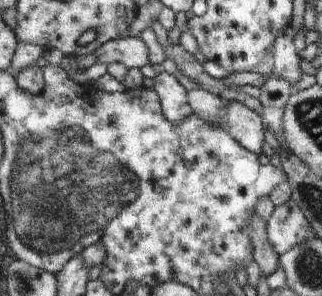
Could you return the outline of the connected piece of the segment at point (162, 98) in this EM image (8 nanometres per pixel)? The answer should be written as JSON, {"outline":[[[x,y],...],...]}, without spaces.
{"outline":[[[160,72],[153,78],[153,91],[158,95],[163,117],[170,124],[182,122],[192,111],[186,91],[171,74]]]}

